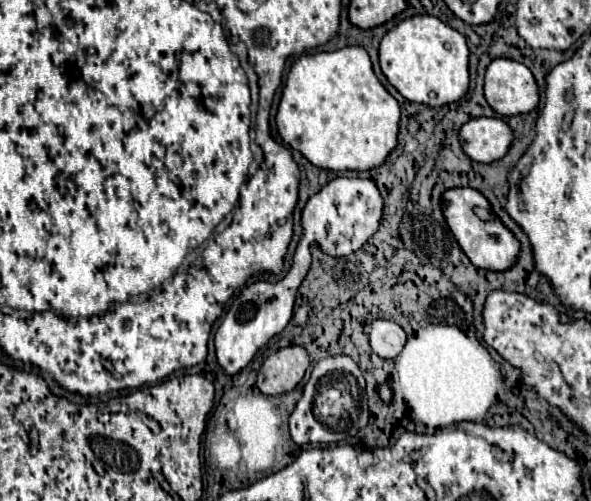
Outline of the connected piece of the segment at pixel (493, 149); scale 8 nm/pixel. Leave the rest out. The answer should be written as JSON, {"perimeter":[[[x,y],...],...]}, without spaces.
{"perimeter":[[[478,117],[462,125],[460,141],[464,153],[470,159],[480,163],[492,163],[508,153],[514,141],[514,133],[504,119]]]}

